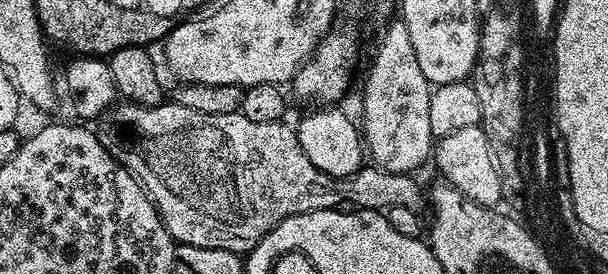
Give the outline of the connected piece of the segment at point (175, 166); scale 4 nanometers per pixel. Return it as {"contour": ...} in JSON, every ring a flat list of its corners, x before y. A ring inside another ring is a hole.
{"contour":[[167,100,162,106,139,106,128,101,112,105,102,114,102,122,103,145,114,148,115,157,139,180,152,204,159,209,159,219,180,246,221,248,243,256,273,227,281,224,281,220,314,210,336,209,342,198,352,202,347,203,352,207,365,210,386,212,389,208,409,208,409,212,417,215,422,215,425,210,425,190,419,187,418,180,411,174,364,168,342,179,340,185,336,179,321,172,309,156,305,156,298,133,292,127,290,130,286,121,257,124,257,120,249,120,241,113,209,116]]}

